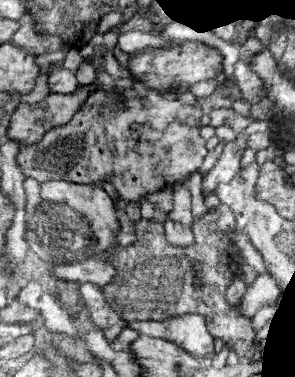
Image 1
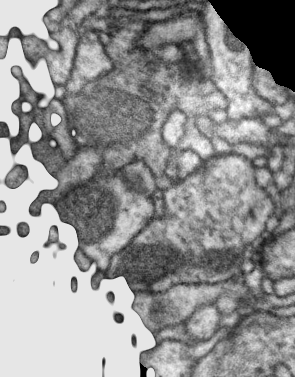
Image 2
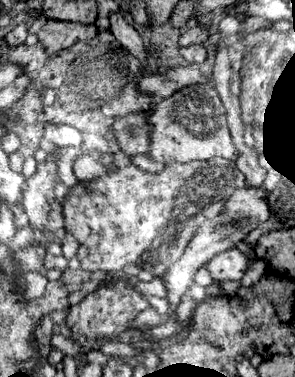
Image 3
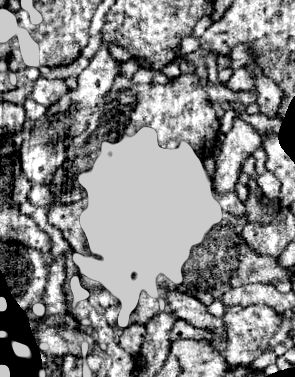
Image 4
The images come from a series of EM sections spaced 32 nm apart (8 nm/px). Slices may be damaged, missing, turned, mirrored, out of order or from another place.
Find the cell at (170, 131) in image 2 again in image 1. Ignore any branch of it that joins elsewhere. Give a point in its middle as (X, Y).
(179, 236)

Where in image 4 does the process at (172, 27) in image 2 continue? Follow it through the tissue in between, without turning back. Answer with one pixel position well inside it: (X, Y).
(294, 254)

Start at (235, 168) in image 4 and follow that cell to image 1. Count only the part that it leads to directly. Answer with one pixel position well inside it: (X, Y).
(228, 166)

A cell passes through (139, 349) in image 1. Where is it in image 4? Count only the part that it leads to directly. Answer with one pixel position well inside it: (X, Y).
(249, 327)

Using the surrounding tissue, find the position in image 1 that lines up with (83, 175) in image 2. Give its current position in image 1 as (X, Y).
(82, 263)

